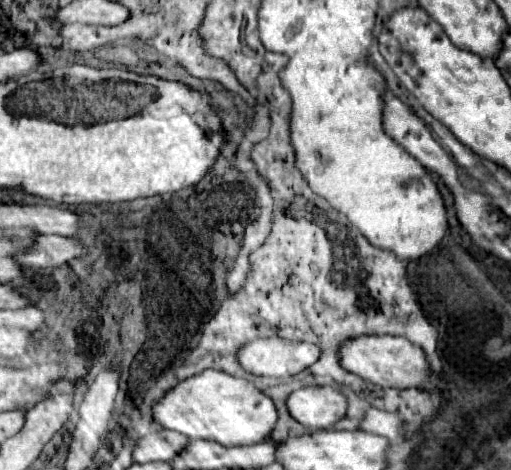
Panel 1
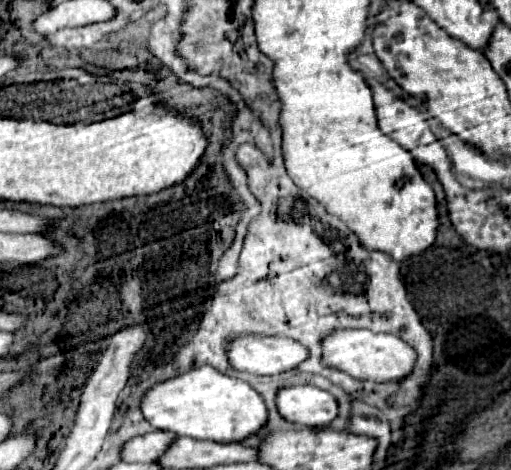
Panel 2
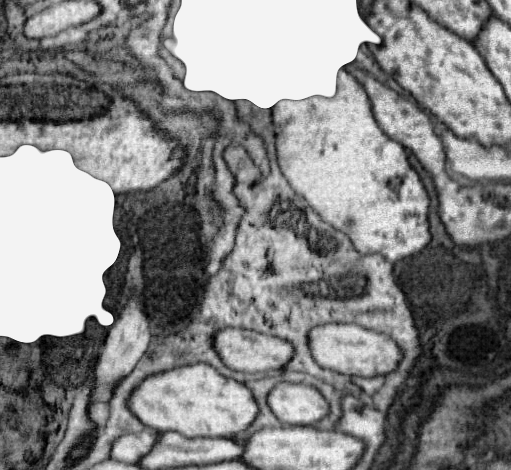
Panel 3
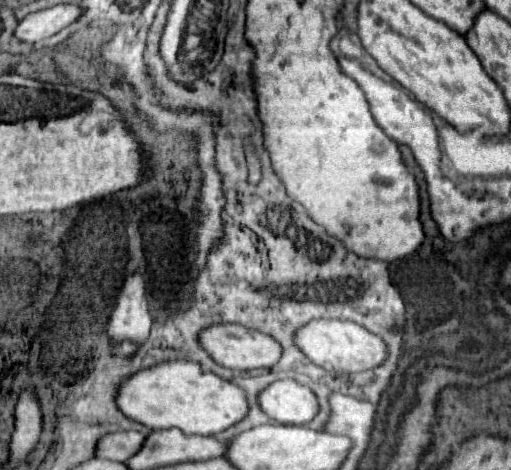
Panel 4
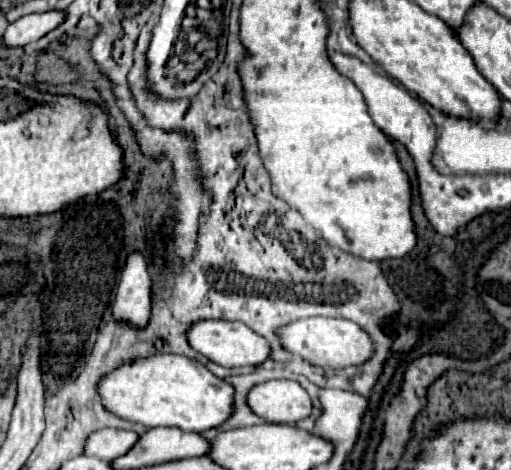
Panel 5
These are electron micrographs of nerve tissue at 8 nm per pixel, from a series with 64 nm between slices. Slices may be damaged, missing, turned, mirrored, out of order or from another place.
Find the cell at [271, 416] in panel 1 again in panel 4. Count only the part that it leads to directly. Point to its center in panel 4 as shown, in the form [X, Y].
[170, 394]

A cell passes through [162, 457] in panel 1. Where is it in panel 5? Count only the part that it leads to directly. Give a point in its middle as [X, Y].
[107, 444]

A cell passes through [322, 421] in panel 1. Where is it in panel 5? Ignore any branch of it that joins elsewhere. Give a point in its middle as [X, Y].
[278, 402]

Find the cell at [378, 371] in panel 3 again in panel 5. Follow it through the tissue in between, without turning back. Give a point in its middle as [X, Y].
[327, 343]

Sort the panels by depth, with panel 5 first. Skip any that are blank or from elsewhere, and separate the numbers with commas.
5, 4, 3, 2, 1

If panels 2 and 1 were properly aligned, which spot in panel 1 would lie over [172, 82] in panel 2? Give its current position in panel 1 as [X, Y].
[172, 82]

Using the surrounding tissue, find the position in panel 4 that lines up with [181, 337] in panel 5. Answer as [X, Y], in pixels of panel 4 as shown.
[181, 337]

